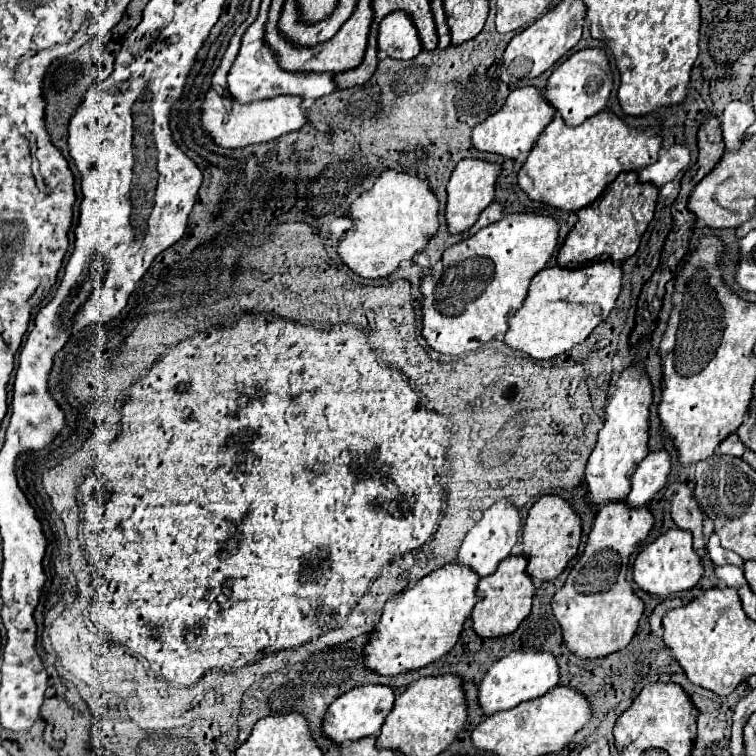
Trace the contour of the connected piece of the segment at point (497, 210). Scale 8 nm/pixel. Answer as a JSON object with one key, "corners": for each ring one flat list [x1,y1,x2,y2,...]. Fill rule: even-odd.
{"corners":[[491,203,481,215,479,215,479,219,477,219,477,223,467,231,467,235,473,235,473,233,477,233,479,229,483,229,483,227,487,227,487,225,491,225,491,223,495,223,495,221,499,221,503,217,503,203]]}

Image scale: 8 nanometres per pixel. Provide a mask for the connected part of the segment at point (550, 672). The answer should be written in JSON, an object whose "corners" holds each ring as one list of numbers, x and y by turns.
{"corners":[[511,651,499,659,483,677,479,703,487,715,493,715,503,709,513,709,515,705,543,697,547,691,559,685,559,669,553,653,547,651]]}

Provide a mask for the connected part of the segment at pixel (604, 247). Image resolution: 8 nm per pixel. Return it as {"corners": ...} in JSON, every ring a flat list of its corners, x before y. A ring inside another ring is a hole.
{"corners":[[637,171,619,173,613,185,609,185,597,201,593,201,591,205,587,205,577,213,579,219,557,255,557,263,561,267,577,269,587,263,605,259,613,259,619,263,625,261,637,251,639,241,653,219,657,197,659,197,659,187,637,181]]}

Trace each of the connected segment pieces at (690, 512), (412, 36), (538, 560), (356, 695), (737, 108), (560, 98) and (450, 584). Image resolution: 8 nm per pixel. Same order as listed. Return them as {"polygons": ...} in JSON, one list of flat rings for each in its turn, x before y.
{"polygons":[[[673,483,667,487,665,491,667,501,671,503,671,517,675,521,675,525,679,529,689,529,693,533,693,547,697,549,697,553,703,557,703,513,695,501,695,497,691,495,691,491,683,485,683,483]],[[391,13,379,25,379,49,395,59,413,59,421,53,421,37,409,21,409,13]],[[559,495,539,497,535,505,529,509,523,527,523,555,529,559,527,573,533,579,541,579,541,581,555,579,567,567,567,563,577,555,581,531,583,531,583,523,579,513,575,511,573,501]],[[361,685,357,689,349,689,349,693,343,693,329,705,329,711,323,719,323,733,341,747,361,737,377,735,385,717,393,709,393,703,395,703,395,689,389,685]],[[733,101,725,107,721,115,721,129,723,129,723,139,727,151,739,151,741,143,745,139,747,127,753,123,753,107,741,101]],[[593,47,573,53,551,73,551,77,547,79,545,97,557,109,557,113,561,113,561,117,569,127,577,127,589,117,593,117,597,111,605,109,611,87,613,87,613,77,607,53,603,49]],[[457,561,445,563,445,567,435,569,435,573,409,583,403,593,385,603,381,621,369,645,365,645,367,667,379,675,397,675,425,667,449,653,477,603,477,583,479,575]]]}

